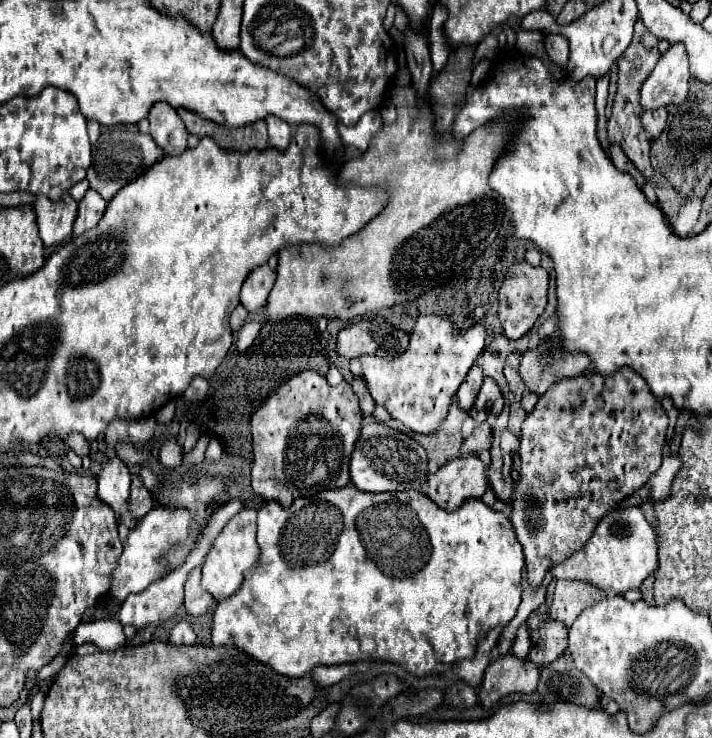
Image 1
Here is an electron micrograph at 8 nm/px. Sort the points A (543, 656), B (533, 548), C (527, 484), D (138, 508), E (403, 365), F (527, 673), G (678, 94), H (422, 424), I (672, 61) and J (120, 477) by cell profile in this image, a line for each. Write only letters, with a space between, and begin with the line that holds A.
A
B C
D
E H
F
G I
J

